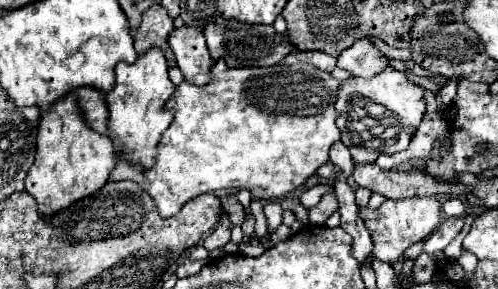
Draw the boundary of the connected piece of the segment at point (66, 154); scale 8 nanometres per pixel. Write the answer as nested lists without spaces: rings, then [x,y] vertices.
[[[69,94],[41,116],[37,134],[37,158],[25,180],[25,192],[35,198],[39,216],[49,218],[103,188],[111,170],[115,168],[115,162],[117,158],[109,136],[97,134],[87,126],[81,110],[75,104],[75,94]]]

